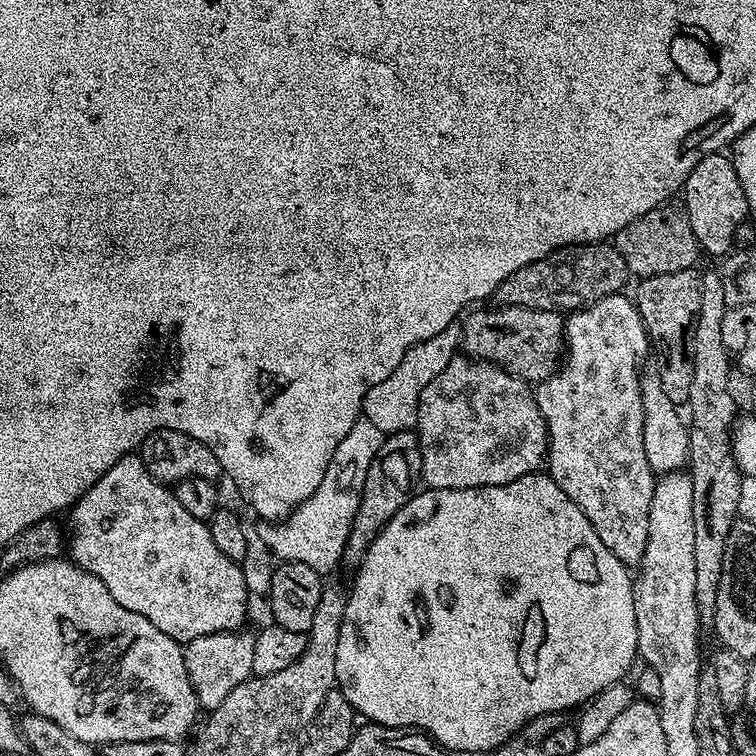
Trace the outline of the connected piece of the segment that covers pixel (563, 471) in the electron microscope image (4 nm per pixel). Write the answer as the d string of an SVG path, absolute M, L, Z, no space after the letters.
M624 294L607 296L571 313L563 321L562 340L566 345L562 363L534 388L538 410L548 427L546 471L554 482L558 482L558 486L562 486L566 498L573 500L578 510L586 514L598 538L602 538L602 546L606 546L606 550L610 550L610 554L622 563L639 565L646 550L651 498L657 479L650 462L646 462L646 450L642 446L642 372L636 369L636 352L649 347L644 323L629 297L627 300Z

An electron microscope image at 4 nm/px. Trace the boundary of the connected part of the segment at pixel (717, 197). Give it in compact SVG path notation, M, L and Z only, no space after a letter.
M720 152L703 156L684 179L683 196L682 211L688 217L690 230L694 230L694 238L701 249L707 255L709 252L717 258L723 257L733 247L734 230L738 230L742 221L749 219L746 194L742 190L742 182L738 182L731 159Z

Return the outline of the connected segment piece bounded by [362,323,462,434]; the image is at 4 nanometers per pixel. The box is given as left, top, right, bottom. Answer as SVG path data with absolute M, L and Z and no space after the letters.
M454 323L446 326L446 330L434 334L434 338L426 338L406 350L402 362L398 362L398 366L394 366L394 370L390 370L390 374L366 394L362 409L363 419L374 422L374 426L378 426L378 430L385 434L413 431L418 418L422 390L426 390L426 386L430 386L430 382L434 382L434 378L438 378L438 374L442 374L446 366L450 366L461 344L462 328L459 323Z

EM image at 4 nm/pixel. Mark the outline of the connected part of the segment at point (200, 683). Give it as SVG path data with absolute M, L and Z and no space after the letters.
M240 630L202 634L202 638L194 638L183 645L186 674L194 686L196 702L201 709L211 710L222 706L226 694L253 675L255 641L251 631Z

